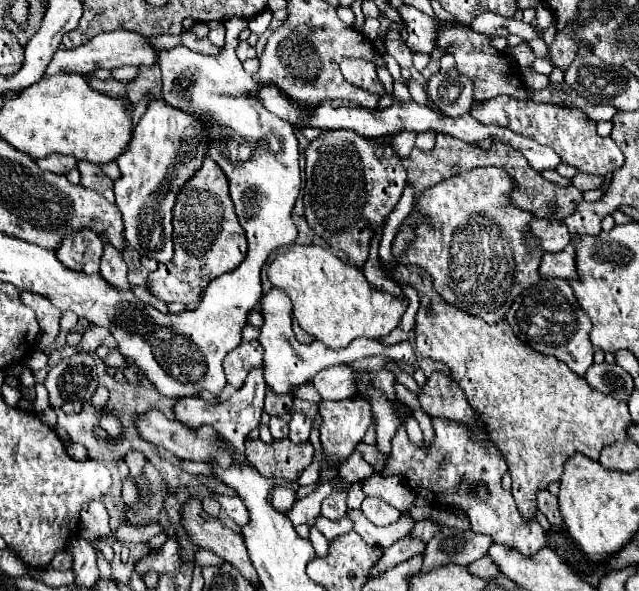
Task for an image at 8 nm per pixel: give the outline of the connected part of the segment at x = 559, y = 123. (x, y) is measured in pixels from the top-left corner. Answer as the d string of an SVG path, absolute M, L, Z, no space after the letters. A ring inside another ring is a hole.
M497 95L491 101L475 103L471 107L473 117L477 117L481 123L495 123L513 129L519 135L531 137L541 145L551 147L563 163L579 169L581 173L589 175L601 175L619 169L623 165L623 153L613 143L611 137L599 137L595 131L595 123L587 121L587 117L579 109L565 109L559 105L547 105L547 103L535 103L535 101L519 101L509 95Z

